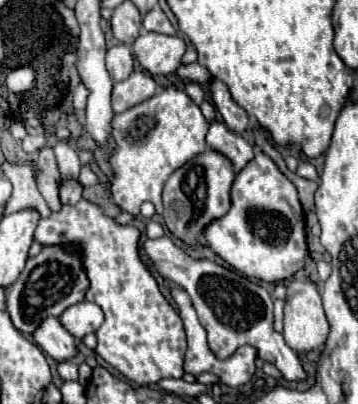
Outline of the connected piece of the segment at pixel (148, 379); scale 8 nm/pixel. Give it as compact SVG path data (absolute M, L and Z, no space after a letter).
M81 199L75 205L61 205L61 211L51 211L49 217L41 217L35 229L35 241L41 243L41 247L53 247L53 243L73 243L73 247L81 247L81 263L85 263L85 273L89 275L89 291L85 293L85 299L97 303L105 313L105 321L95 333L95 353L137 385L155 385L163 377L183 377L187 341L179 313L163 297L157 279L139 255L139 239L141 231L135 225L115 223L115 219L107 217L97 203L87 199Z

